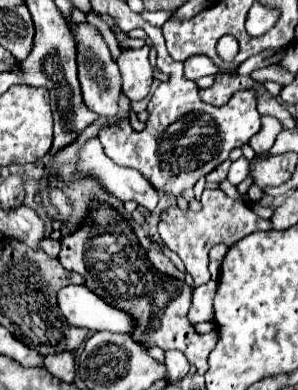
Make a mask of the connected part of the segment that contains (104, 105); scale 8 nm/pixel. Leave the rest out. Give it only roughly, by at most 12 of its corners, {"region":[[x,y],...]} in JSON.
{"region":[[76,27],[78,79],[90,111],[118,115],[122,77],[96,27]]}

